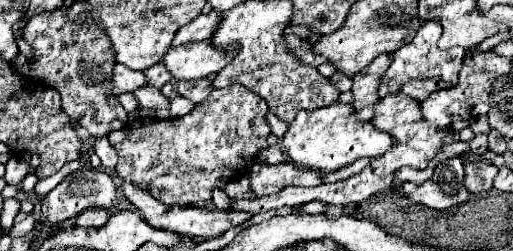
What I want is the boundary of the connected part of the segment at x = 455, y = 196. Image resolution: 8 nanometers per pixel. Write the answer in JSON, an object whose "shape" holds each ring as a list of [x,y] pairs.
{"shape":[[[450,158],[436,166],[436,172],[424,184],[404,182],[402,190],[408,198],[434,210],[446,210],[450,206],[468,200],[468,190],[464,186],[464,166],[462,158]]]}

